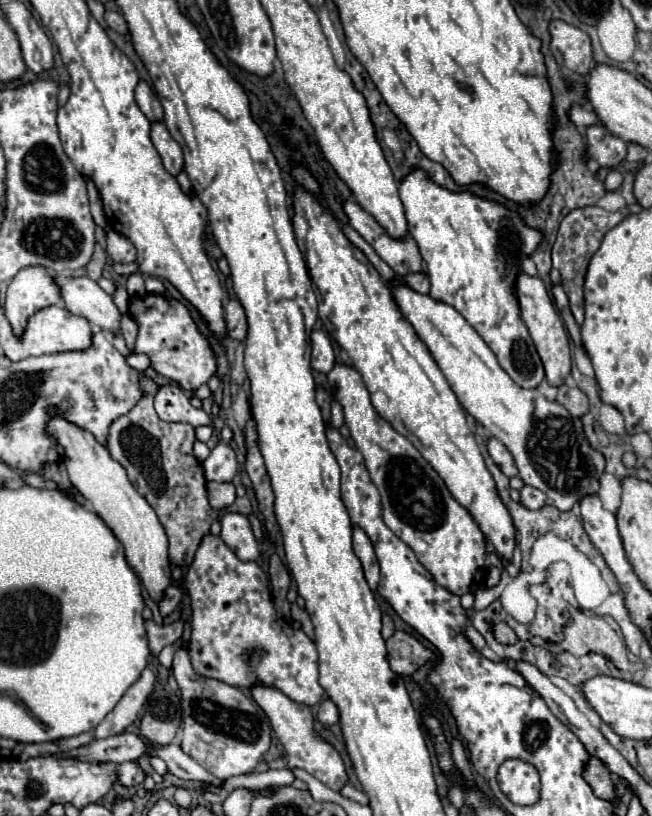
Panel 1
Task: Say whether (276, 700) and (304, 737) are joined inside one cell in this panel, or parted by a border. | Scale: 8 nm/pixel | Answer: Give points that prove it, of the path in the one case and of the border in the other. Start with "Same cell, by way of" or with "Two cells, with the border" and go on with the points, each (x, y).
Same cell, by way of (285, 704)

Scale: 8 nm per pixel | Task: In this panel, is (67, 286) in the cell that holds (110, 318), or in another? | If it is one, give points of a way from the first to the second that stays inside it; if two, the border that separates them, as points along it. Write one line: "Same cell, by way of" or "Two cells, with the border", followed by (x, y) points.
Same cell, by way of (104, 319)

